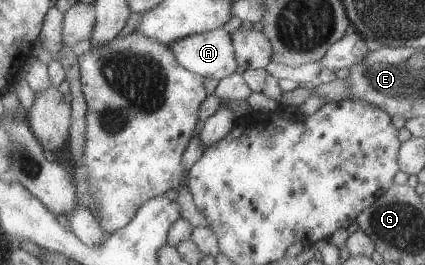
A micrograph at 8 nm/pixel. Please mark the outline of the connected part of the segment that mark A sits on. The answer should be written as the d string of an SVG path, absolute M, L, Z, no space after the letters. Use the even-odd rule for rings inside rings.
M222 27L173 40L169 50L177 64L203 78L220 81L237 66L231 38Z

